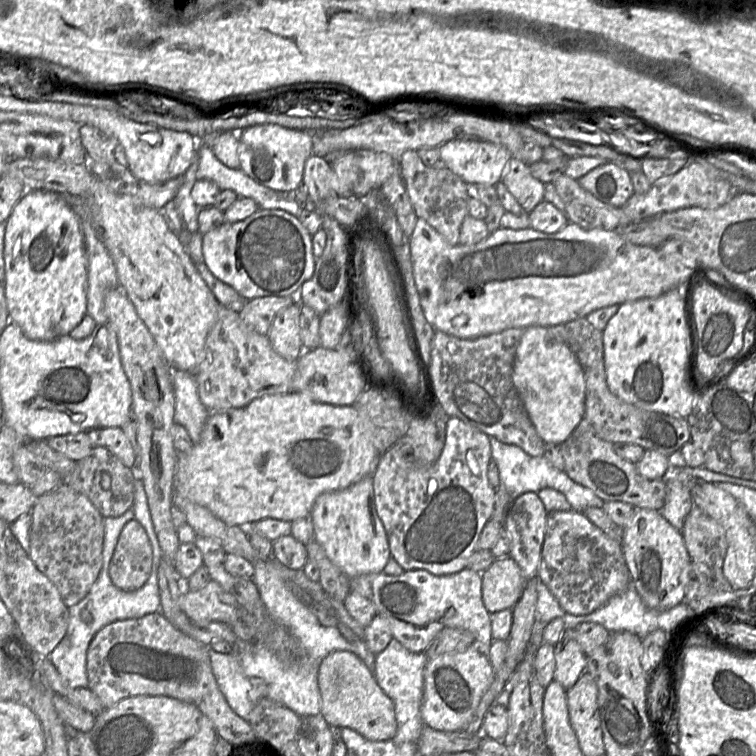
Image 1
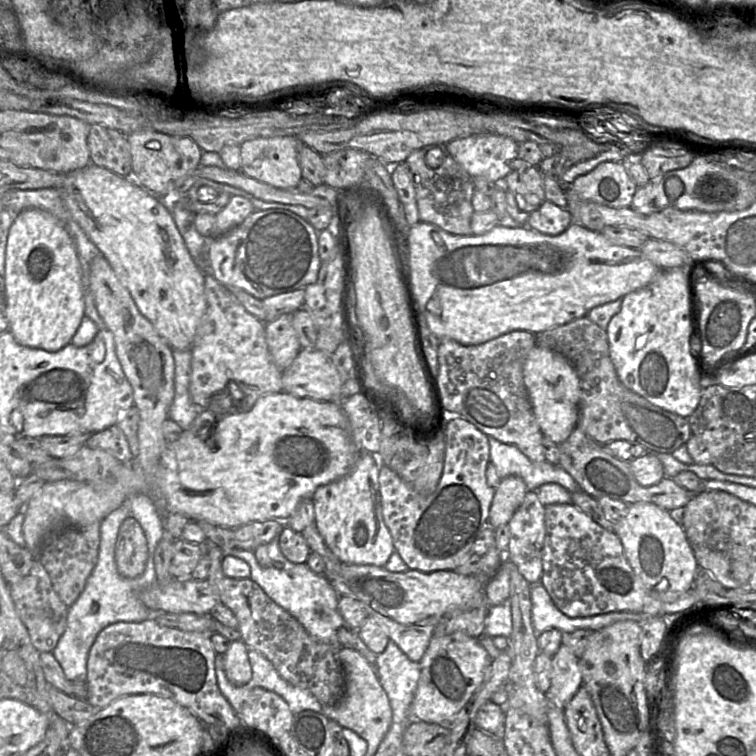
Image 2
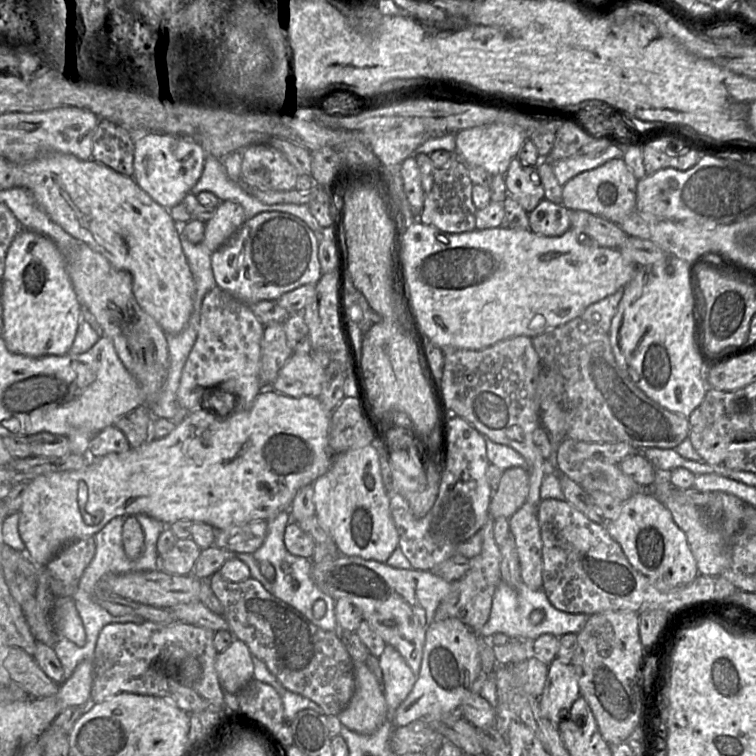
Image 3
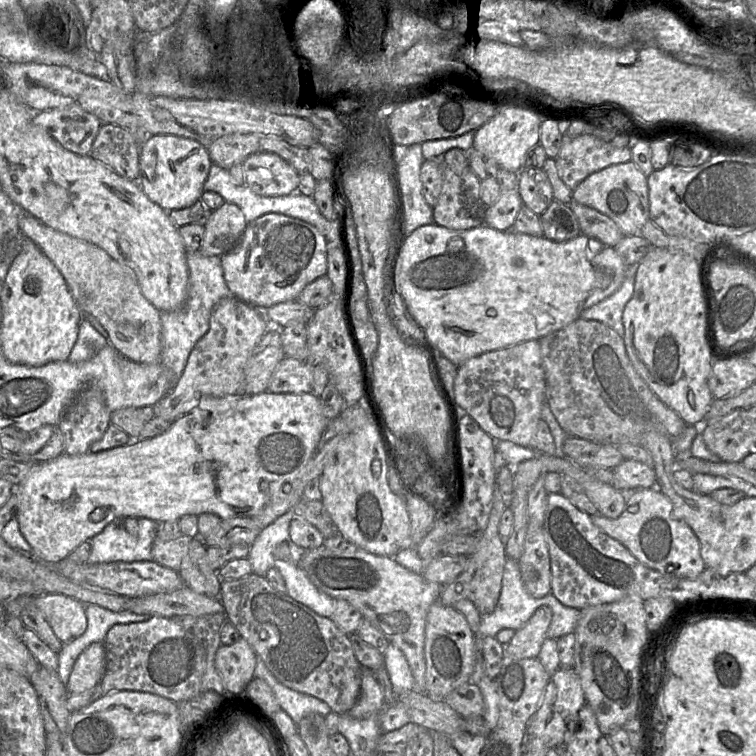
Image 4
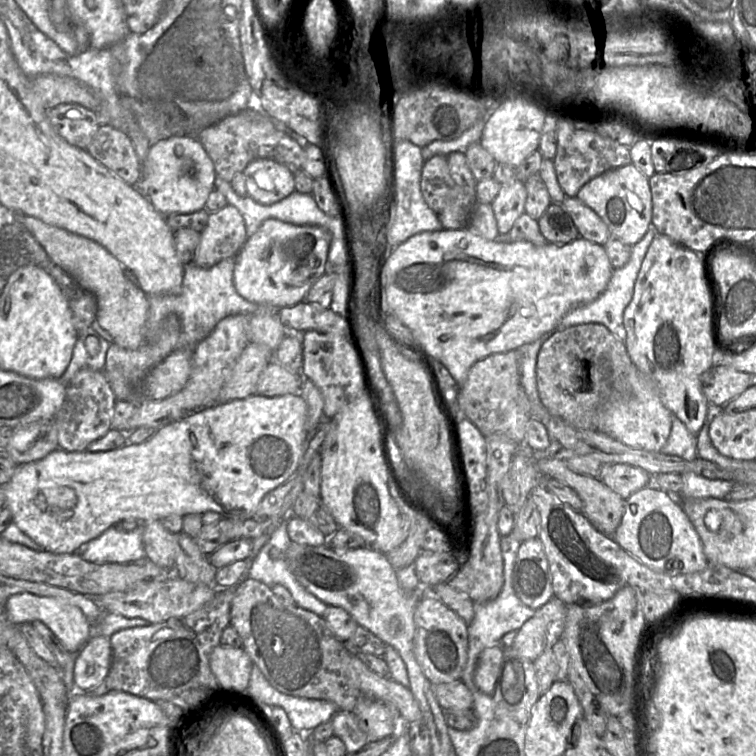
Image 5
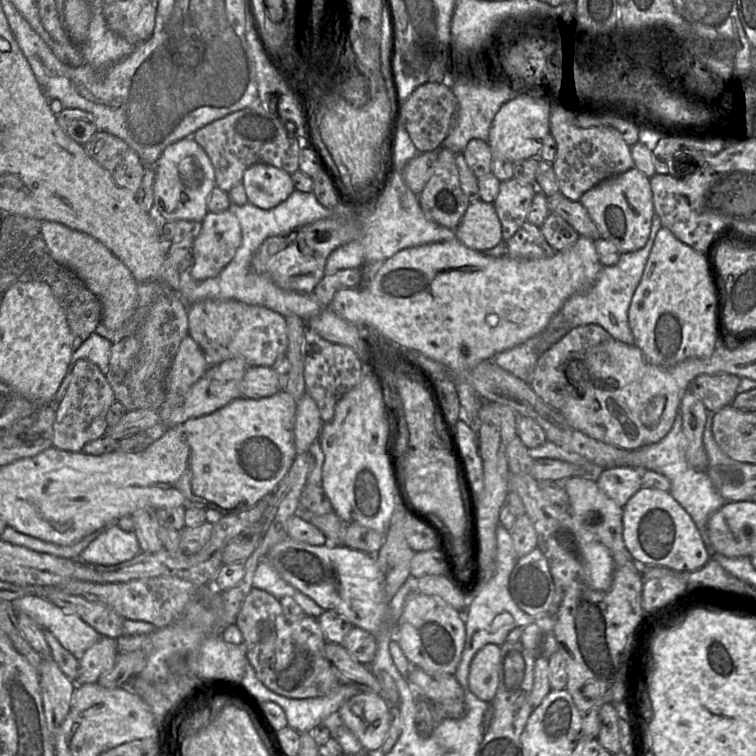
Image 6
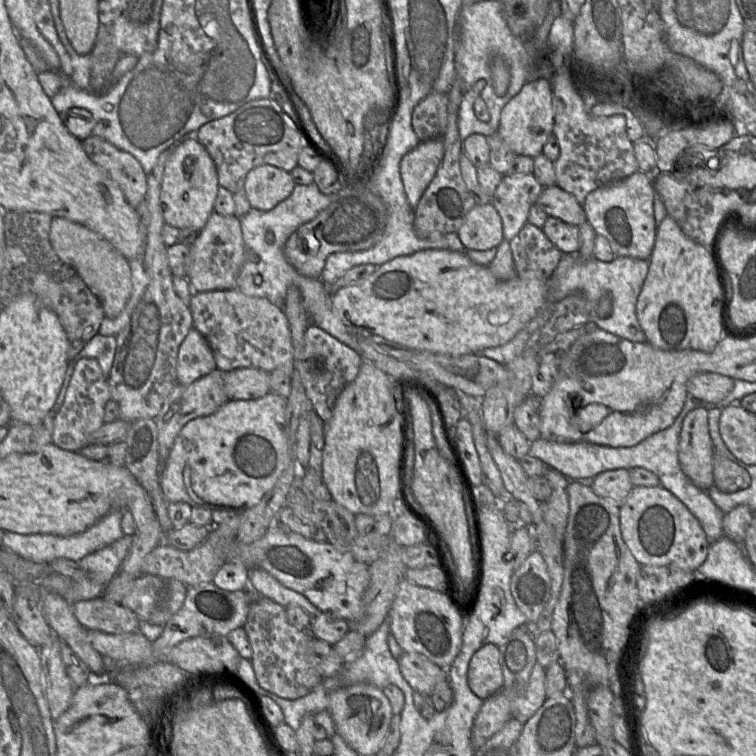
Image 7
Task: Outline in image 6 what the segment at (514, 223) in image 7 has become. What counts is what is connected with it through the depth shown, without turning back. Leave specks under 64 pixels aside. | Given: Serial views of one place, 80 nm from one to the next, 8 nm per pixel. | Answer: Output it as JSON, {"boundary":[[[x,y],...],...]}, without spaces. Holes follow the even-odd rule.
{"boundary":[[[517,179],[501,181],[498,195],[492,203],[502,226],[502,238],[508,241],[527,221],[531,203],[538,188]]]}

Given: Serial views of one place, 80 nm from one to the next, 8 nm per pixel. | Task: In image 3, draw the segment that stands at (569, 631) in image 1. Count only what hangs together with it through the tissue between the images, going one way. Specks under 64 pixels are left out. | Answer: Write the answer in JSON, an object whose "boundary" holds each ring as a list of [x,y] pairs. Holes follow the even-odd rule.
{"boundary":[[[556,657],[549,666],[545,686],[539,697],[541,714],[558,728],[579,696],[578,677],[574,668]]]}

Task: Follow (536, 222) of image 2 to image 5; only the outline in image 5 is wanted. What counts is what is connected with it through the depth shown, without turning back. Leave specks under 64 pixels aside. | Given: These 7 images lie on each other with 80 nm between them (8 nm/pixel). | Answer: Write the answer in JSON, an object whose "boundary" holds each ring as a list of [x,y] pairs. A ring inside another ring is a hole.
{"boundary":[[[552,202],[538,223],[548,243],[565,245],[580,236],[571,216],[558,203]]]}

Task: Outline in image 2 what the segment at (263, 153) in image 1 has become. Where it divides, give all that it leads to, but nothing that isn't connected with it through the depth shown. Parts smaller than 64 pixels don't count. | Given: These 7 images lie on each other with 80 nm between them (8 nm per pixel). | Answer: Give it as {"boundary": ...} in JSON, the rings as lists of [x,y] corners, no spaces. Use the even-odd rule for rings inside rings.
{"boundary":[[[277,136],[248,140],[240,146],[241,172],[279,189],[295,189],[302,178],[298,162],[300,141],[294,136]]]}

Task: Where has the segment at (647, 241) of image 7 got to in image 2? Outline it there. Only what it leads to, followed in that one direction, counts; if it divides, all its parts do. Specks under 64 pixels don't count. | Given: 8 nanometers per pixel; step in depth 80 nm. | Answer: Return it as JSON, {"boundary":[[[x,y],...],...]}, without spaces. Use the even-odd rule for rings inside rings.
{"boundary":[[[617,158],[617,159],[618,161],[607,161],[607,162],[600,163],[589,173],[578,176],[571,185],[564,185],[564,186],[569,187],[581,199],[584,199],[587,201],[606,205],[612,208],[630,207],[631,202],[633,200],[633,196],[637,190],[637,185],[633,181],[633,179],[630,177],[627,171],[626,161],[623,161],[622,158]]]}

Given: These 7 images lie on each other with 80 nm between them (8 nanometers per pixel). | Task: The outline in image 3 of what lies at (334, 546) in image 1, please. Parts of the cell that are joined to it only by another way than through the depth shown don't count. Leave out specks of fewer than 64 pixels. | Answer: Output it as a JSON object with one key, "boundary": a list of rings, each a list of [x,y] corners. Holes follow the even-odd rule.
{"boundary":[[[370,444],[333,457],[328,471],[312,484],[315,515],[332,536],[340,554],[386,563],[399,547],[399,535],[390,512],[378,451]]]}

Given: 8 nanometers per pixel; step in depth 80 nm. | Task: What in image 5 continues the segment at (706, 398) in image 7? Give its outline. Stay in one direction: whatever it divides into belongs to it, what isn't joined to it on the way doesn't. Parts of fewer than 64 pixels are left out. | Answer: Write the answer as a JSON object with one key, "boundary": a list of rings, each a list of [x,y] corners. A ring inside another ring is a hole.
{"boundary":[[[714,365],[701,376],[701,389],[711,407],[723,408],[750,387],[751,374]]]}

